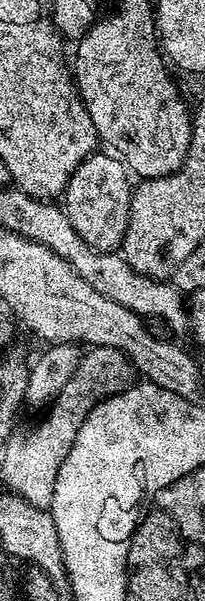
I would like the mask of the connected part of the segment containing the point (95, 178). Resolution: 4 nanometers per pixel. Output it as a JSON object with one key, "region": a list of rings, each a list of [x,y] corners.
{"region":[[[92,152],[71,176],[65,194],[65,210],[72,227],[85,244],[99,253],[109,253],[122,246],[127,217],[131,213],[133,185],[127,182],[128,170],[118,156],[99,152]]]}

